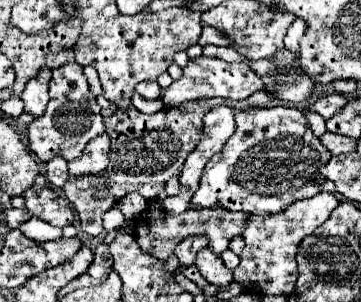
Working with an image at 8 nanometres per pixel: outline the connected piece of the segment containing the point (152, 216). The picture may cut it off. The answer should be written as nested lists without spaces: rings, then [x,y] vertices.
[[[147,204],[147,210],[141,212],[139,218],[135,218],[133,226],[137,226],[139,246],[145,252],[157,256],[159,260],[167,260],[181,240],[185,240],[187,236],[197,236],[197,234],[205,234],[209,238],[209,248],[215,254],[221,254],[223,250],[227,250],[229,240],[243,232],[245,220],[247,220],[247,214],[229,212],[223,208],[189,208],[179,216],[171,216],[163,208],[159,208],[157,204]]]

